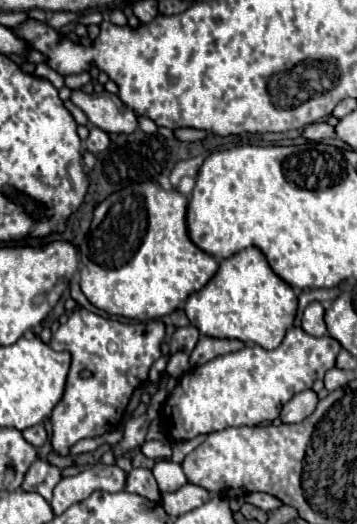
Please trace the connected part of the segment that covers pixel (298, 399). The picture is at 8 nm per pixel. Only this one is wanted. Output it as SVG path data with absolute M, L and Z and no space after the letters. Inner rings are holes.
M304 390L302 394L296 394L284 408L280 414L280 420L286 424L292 422L302 422L304 418L308 418L318 404L318 396L314 390Z

